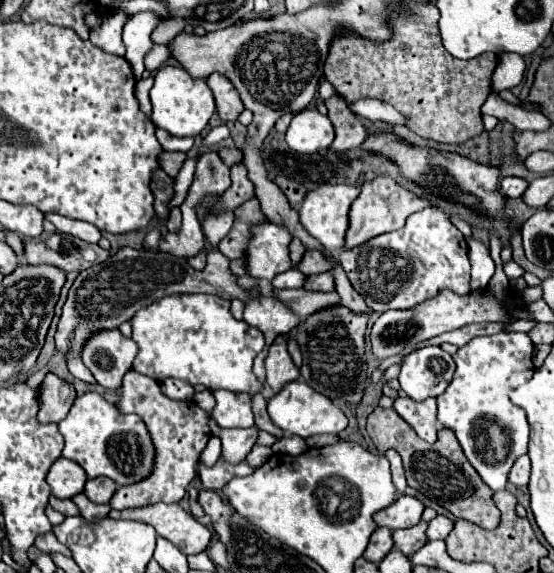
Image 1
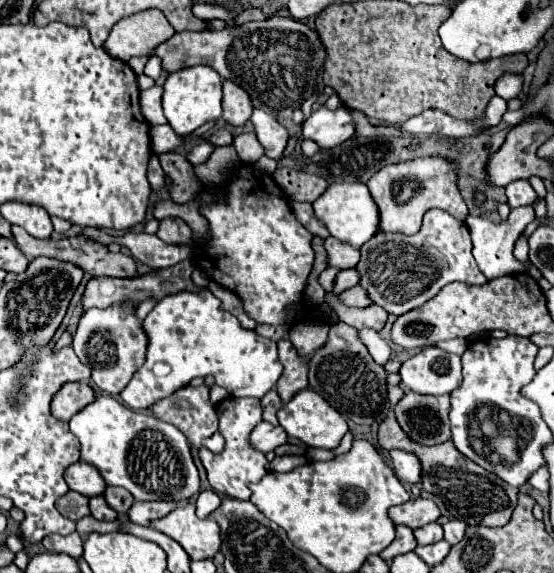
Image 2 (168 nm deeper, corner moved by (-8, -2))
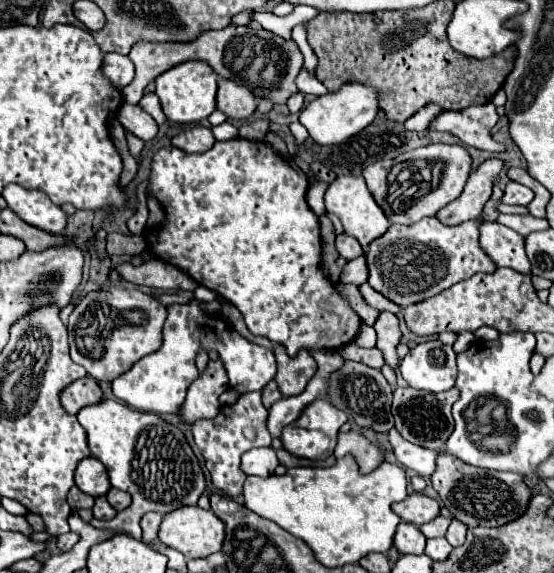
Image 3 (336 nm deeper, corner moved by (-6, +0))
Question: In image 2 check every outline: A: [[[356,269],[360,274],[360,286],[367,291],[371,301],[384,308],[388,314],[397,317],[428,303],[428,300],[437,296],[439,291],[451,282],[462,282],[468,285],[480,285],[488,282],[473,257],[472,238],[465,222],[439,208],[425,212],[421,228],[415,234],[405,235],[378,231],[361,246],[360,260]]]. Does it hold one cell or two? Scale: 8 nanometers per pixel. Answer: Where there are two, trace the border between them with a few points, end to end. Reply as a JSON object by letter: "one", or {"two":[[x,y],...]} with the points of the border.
{"A":"one"}

